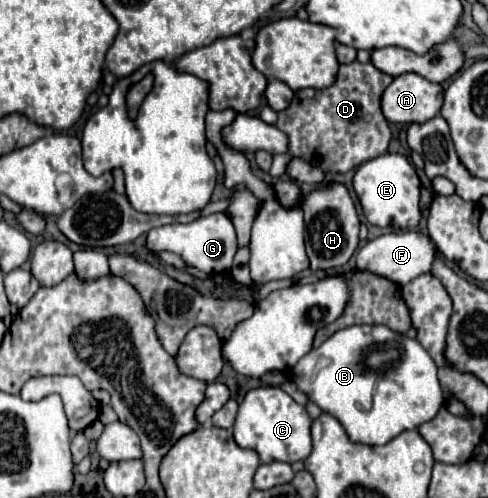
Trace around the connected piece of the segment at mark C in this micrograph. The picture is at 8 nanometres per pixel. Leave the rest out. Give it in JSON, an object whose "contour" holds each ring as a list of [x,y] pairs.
{"contour":[[[261,385],[251,389],[239,405],[235,421],[235,441],[239,447],[259,453],[261,463],[303,461],[311,453],[311,419],[299,403],[295,403],[281,387]]]}

